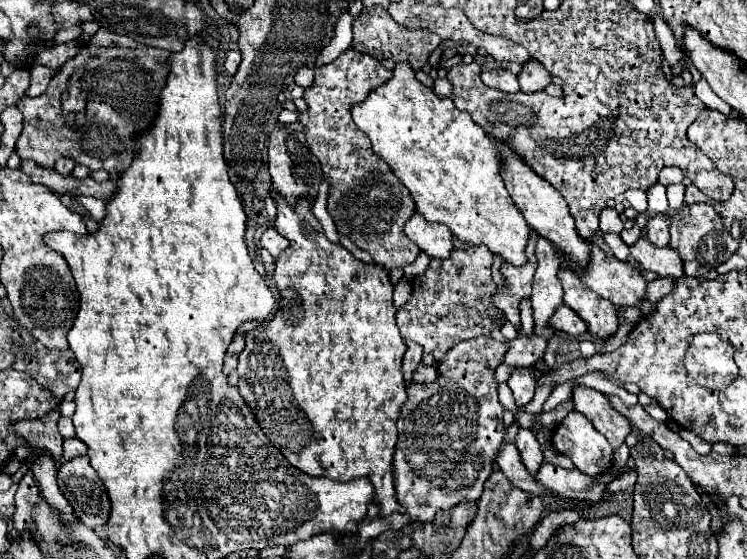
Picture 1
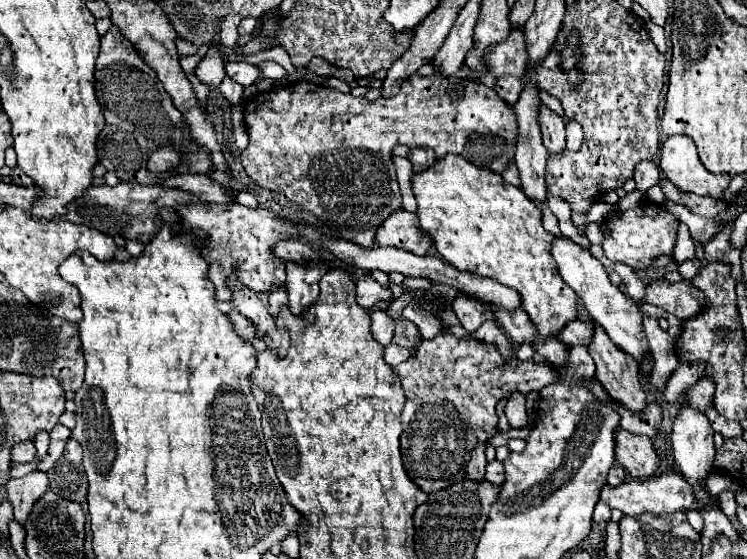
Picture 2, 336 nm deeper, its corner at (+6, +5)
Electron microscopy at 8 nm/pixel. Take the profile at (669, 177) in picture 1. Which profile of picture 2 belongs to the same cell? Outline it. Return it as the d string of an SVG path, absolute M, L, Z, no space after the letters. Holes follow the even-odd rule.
M671 135L665 139L659 167L675 187L681 191L691 191L695 195L721 199L723 191L731 183L731 175L715 175L701 163L693 139L685 135Z

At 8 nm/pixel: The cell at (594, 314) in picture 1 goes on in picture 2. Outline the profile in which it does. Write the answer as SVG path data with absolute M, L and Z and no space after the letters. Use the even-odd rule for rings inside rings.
M595 323L595 329L593 329L593 339L589 343L589 355L593 357L595 365L597 365L597 381L605 387L605 391L617 399L621 405L625 405L627 409L631 411L643 411L645 405L647 405L647 397L645 397L645 391L643 391L643 383L641 383L641 377L639 377L639 363L629 355L625 353L623 349L619 349L617 345L613 345L613 341L609 339L609 335L605 333L605 329Z

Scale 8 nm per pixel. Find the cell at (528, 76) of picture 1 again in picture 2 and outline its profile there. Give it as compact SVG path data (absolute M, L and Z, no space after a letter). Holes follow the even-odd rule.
M543 103L539 105L537 119L541 125L545 149L549 153L557 153L559 149L565 149L565 123L563 123L563 119Z

